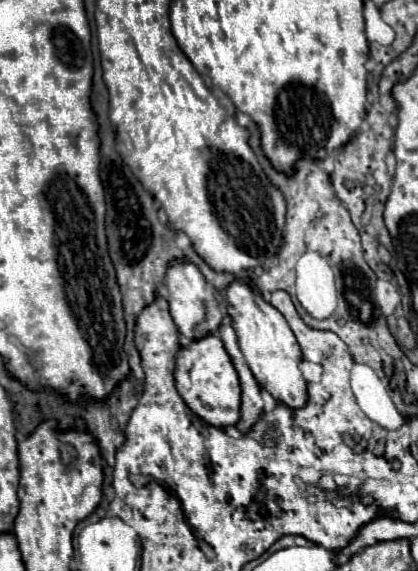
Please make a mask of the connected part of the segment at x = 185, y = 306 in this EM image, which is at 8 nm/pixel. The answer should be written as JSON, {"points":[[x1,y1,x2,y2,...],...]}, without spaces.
{"points":[[176,259,170,263,170,269,166,273,166,289,168,289,168,303,170,303,170,313,174,323,178,325,178,331,188,339,188,341,198,341,204,339,206,335,212,335,220,329,222,323,222,305,218,303,216,295,212,289,208,289,206,279,198,271,196,265]]}

